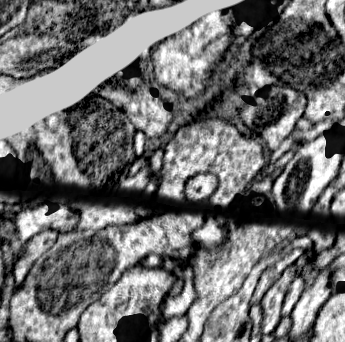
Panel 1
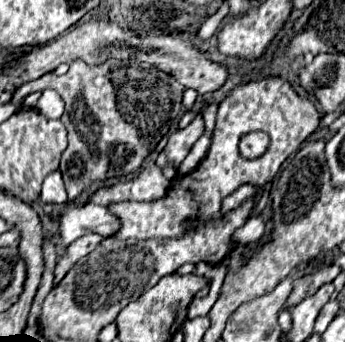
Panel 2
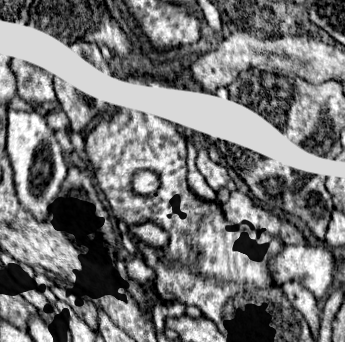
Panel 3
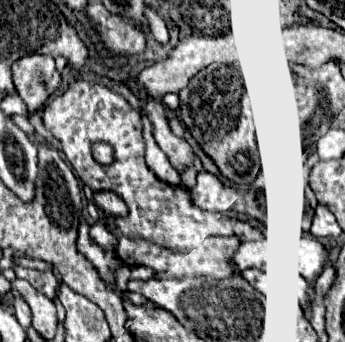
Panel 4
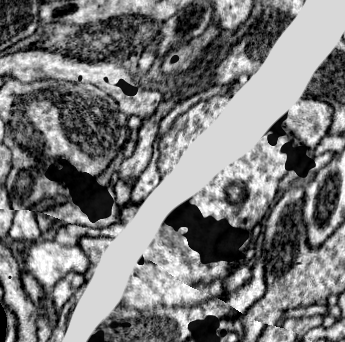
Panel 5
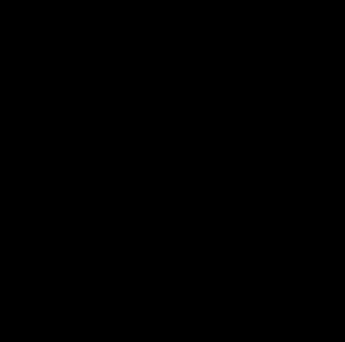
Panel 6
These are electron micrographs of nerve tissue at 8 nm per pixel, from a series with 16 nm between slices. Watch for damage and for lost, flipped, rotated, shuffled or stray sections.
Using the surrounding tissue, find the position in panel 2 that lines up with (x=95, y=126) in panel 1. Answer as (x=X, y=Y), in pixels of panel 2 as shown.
(x=137, y=87)

